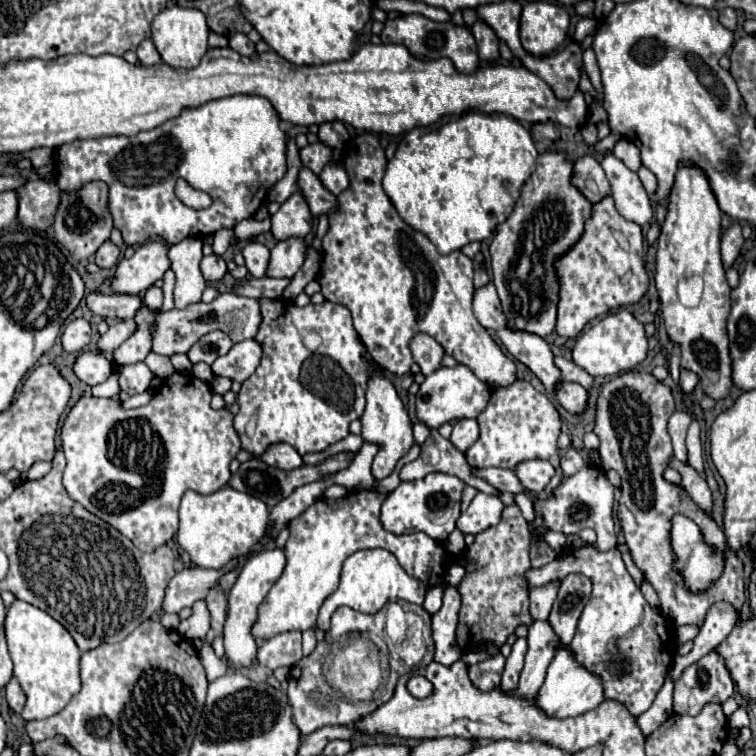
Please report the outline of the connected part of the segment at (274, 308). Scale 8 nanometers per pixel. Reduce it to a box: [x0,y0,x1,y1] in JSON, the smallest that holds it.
[234,300,368,458]

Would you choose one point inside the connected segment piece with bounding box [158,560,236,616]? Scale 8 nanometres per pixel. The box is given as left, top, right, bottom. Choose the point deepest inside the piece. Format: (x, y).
(186, 587)

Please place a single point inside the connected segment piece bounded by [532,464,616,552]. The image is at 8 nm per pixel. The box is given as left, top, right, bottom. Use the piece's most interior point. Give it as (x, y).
(586, 500)

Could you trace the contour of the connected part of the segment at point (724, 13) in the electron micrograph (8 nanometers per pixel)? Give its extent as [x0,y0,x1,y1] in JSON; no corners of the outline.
[718,8,736,30]

